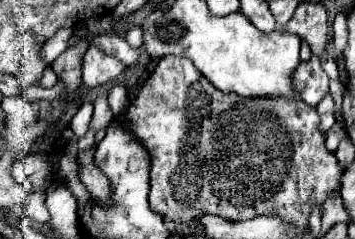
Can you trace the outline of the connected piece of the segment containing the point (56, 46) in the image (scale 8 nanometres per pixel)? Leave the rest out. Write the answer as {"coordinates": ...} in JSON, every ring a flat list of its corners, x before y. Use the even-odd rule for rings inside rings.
{"coordinates":[[61,28,61,32,53,34,53,36,47,40,47,46,43,48,43,58,45,58,47,64,51,64,53,58,57,58,57,56,69,46,71,32,73,32,73,28]]}

